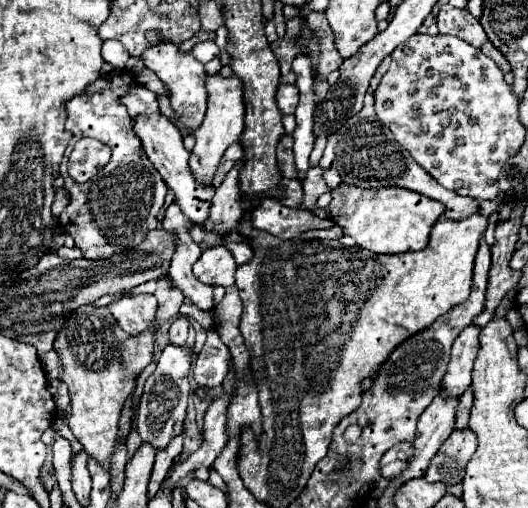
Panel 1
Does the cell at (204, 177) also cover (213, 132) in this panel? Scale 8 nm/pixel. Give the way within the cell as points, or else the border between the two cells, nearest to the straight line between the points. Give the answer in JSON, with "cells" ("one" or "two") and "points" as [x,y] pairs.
{"cells":"one","points":[[208,163]]}

